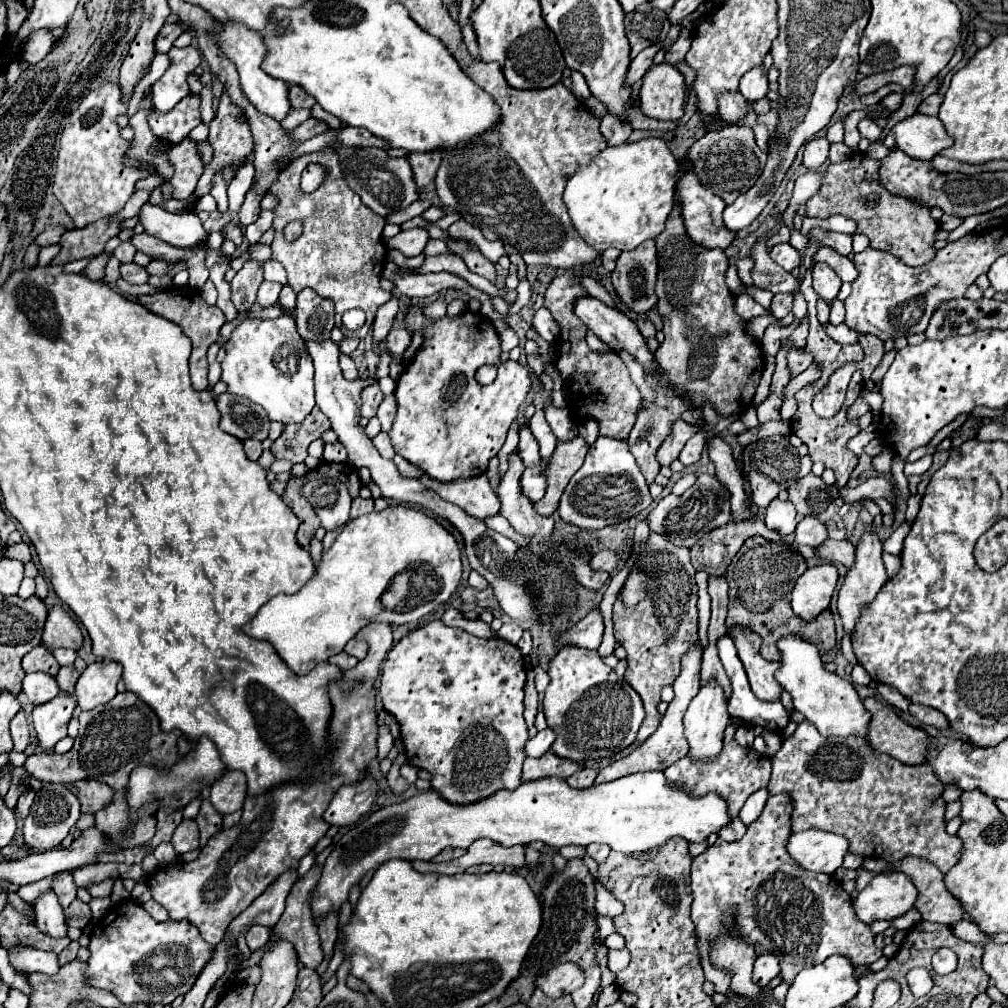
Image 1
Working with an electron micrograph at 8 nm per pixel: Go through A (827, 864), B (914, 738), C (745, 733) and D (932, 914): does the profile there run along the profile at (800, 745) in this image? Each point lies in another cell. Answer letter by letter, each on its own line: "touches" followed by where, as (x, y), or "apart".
A: touches (826, 831)
B: touches (892, 756)
C: apart
D: touches (921, 857)

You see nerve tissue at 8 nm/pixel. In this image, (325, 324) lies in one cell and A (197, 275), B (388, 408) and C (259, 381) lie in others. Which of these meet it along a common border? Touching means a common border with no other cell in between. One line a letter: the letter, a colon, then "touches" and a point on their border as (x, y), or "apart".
A: apart
B: apart
C: touches (297, 329)

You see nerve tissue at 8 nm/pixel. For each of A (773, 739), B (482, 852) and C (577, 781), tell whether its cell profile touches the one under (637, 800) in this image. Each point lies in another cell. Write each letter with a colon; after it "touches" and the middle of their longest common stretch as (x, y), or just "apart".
A: apart
B: touches (496, 842)
C: touches (575, 787)

